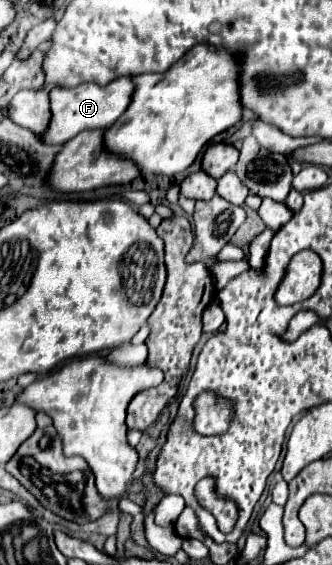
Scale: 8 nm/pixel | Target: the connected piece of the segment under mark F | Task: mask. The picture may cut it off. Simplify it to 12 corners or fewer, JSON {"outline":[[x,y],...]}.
{"outline":[[84,83],[50,91],[50,123],[38,135],[62,145],[106,129],[130,105],[134,85]]}

